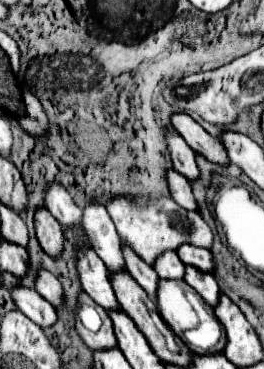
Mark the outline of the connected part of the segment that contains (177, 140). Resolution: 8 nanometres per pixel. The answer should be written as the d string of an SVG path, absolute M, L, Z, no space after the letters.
M178 133L166 135L166 143L168 143L168 149L172 153L174 169L190 181L200 179L200 169L196 165L196 151Z

